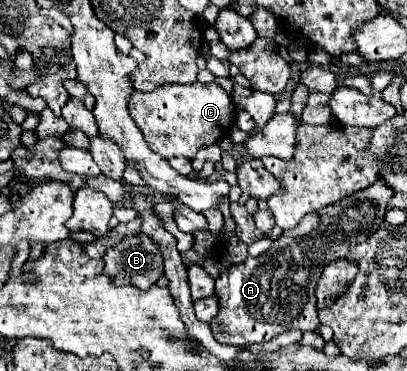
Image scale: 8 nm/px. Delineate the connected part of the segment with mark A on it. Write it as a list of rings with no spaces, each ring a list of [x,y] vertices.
[[[377,180],[369,188],[319,210],[319,226],[325,226],[325,230],[319,230],[317,236],[289,238],[283,234],[259,258],[247,258],[223,270],[215,280],[219,296],[219,312],[215,316],[219,326],[213,328],[215,340],[223,344],[253,344],[267,342],[293,328],[317,332],[321,322],[315,306],[315,284],[323,268],[331,260],[345,258],[351,248],[365,242],[383,224],[389,198],[391,188],[383,180]]]

